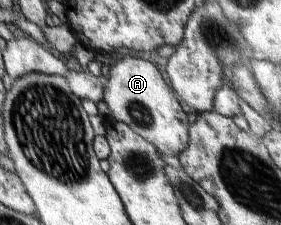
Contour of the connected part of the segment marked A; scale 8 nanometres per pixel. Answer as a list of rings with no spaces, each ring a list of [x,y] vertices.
[[[139,55],[115,57],[115,64],[110,68],[106,78],[103,101],[110,108],[112,118],[128,124],[129,128],[132,128],[139,136],[153,144],[161,154],[179,156],[187,148],[190,141],[190,123],[187,119],[188,108],[183,105],[178,95],[167,85],[161,71],[151,61],[141,59]]]

